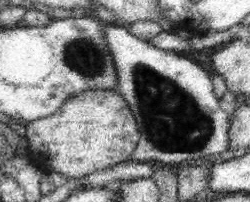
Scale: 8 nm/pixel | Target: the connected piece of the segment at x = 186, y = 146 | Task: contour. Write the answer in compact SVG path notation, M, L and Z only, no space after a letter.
M121 23L104 24L102 31L116 65L116 91L132 112L140 135L136 148L128 155L129 162L175 165L227 150L229 115L220 109L213 93L211 73L184 54L170 53L136 38Z

